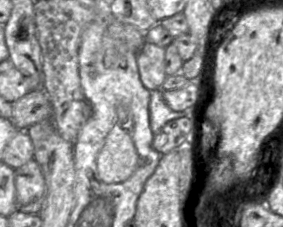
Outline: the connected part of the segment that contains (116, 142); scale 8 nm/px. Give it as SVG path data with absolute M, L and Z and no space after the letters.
M115 125L96 159L99 179L105 184L121 183L135 171L138 155L127 130Z

